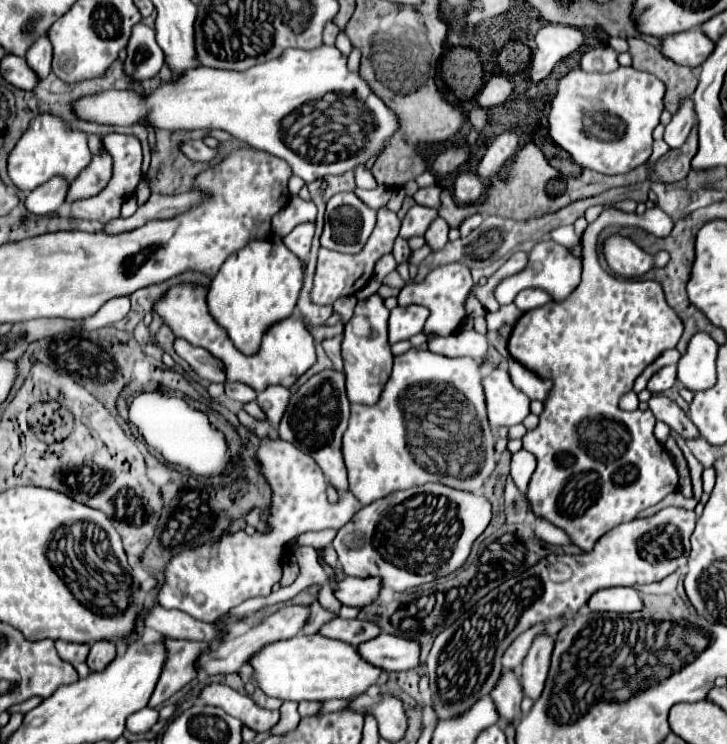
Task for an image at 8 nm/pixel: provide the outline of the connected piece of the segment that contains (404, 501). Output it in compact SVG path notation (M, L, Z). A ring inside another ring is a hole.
M424 484L410 490L394 492L382 500L376 500L374 504L360 508L352 516L352 520L338 530L338 536L334 538L332 546L338 552L338 562L346 576L378 576L382 580L380 588L404 592L408 588L444 578L458 570L468 560L474 540L486 530L490 518L490 502L484 496L446 488L444 484Z

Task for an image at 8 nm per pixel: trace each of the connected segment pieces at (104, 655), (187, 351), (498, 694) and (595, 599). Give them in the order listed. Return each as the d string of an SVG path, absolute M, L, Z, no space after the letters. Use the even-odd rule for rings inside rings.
M98 640L90 646L90 654L88 654L88 668L92 672L100 672L102 668L106 668L112 660L116 658L116 646L112 640Z
M176 338L174 342L174 350L180 358L184 358L192 370L200 376L200 378L206 378L210 382L220 382L224 384L226 388L230 386L230 382L226 380L226 372L224 372L224 364L214 358L208 350L202 350L202 348L196 348L192 346L190 342L182 340L182 338Z
M504 670L500 680L496 682L494 690L490 692L498 714L502 722L514 722L518 720L520 714L520 702L522 702L522 684L520 684L520 674L512 670Z
M602 588L594 592L588 600L588 608L592 612L636 612L642 608L642 600L634 588Z

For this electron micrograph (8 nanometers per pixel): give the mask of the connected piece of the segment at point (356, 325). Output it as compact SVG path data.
M374 294L368 300L360 300L354 316L344 326L342 340L342 360L344 360L344 376L346 376L346 392L352 404L376 404L378 396L390 378L392 372L392 352L388 344L388 310L384 300Z

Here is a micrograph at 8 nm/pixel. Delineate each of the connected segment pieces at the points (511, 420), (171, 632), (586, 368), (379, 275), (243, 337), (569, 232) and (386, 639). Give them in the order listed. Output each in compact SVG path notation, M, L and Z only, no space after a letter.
M494 370L482 380L492 428L520 424L530 414L530 398L518 390L506 370Z
M158 604L150 608L144 618L144 626L156 630L164 638L188 638L188 640L210 640L214 638L214 626L194 620L178 610L166 610Z
M616 208L604 210L594 224L590 224L582 236L584 242L584 272L580 288L576 288L564 302L546 304L524 314L508 340L508 350L514 360L536 372L540 378L554 382L550 400L544 402L538 428L530 430L522 442L528 452L538 460L538 466L528 482L528 502L538 518L568 532L578 548L592 548L608 530L622 522L630 522L636 514L648 506L658 504L664 496L676 490L678 472L670 454L654 438L656 418L652 414L624 414L618 408L620 396L632 390L638 374L664 350L674 348L682 336L682 322L678 314L666 304L662 286L654 280L618 280L604 274L594 254L598 234L608 226L618 228L642 228L658 238L668 236L674 228L670 216L660 208L650 208L646 214L624 214Z
M392 252L384 255L378 260L374 268L373 279L377 282L382 283L381 281L392 271L395 270L397 266L396 261L394 260Z
M280 236L272 240L252 240L246 248L234 252L210 282L206 304L210 316L220 324L232 344L246 356L260 350L264 332L278 320L288 318L302 288L302 262L284 244Z
M566 226L566 228L558 228L558 230L554 230L554 232L552 232L552 240L558 242L558 244L562 244L562 246L566 246L566 248L578 244L578 236L574 234L574 228L572 228L572 226Z
M378 634L376 638L358 644L358 654L368 664L388 672L416 668L420 678L427 675L425 667L418 665L420 648L412 640L398 640L390 634Z

